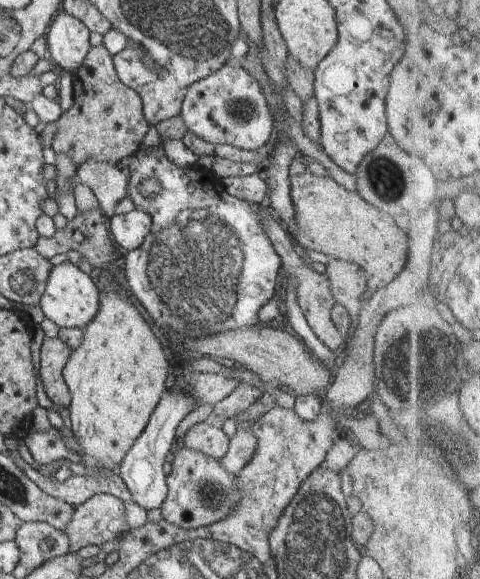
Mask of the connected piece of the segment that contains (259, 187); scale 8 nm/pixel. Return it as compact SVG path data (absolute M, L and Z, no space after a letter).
M260 172L240 177L226 177L221 181L231 196L250 203L260 204L269 191L269 186Z

